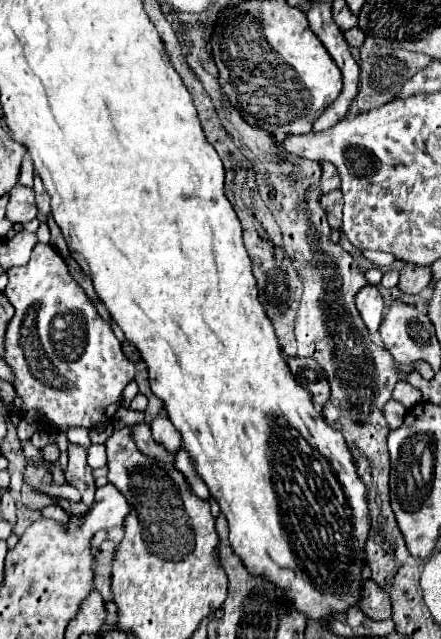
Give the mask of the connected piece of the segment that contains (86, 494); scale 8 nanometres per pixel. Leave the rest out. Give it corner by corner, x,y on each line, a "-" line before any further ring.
69,444
69,466
67,466
67,482
75,486
81,492
81,502
91,506
93,496
95,496
95,482
93,482
93,472
87,466
87,452
81,446
71,446

